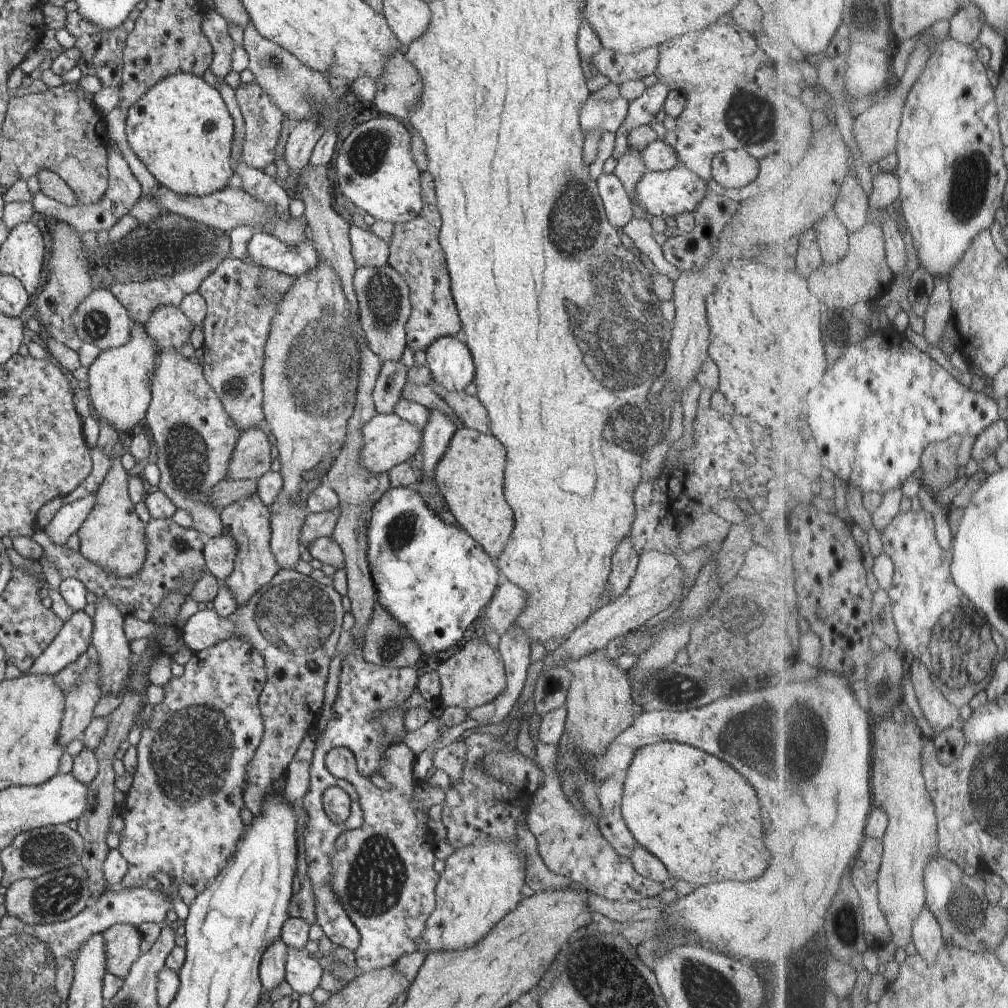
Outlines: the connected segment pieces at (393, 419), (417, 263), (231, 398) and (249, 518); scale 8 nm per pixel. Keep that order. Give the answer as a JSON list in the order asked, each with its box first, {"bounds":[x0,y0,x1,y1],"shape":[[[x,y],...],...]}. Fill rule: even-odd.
[{"bounds":[359,413,422,473],"shape":[[[375,413],[361,428],[362,450],[359,452],[359,465],[372,473],[386,473],[392,466],[404,463],[415,454],[422,441],[422,430],[413,423],[399,418],[395,413]]]},{"bounds":[387,171,461,352],"shape":[[[420,171],[420,197],[422,202],[421,210],[417,216],[406,223],[395,223],[392,239],[388,242],[387,264],[398,272],[408,286],[408,297],[410,302],[410,313],[404,322],[404,335],[406,346],[412,352],[425,350],[436,338],[440,336],[459,336],[461,333],[461,323],[458,312],[450,293],[450,278],[444,261],[444,254],[438,241],[440,231],[440,214],[436,207],[434,195],[434,180],[430,172]]]},{"bounds":[197,256,279,434],"shape":[[[225,256],[217,266],[212,267],[209,274],[198,284],[197,293],[206,304],[206,316],[202,320],[204,350],[200,362],[203,378],[217,395],[225,414],[233,421],[239,434],[245,429],[259,427],[265,429],[264,414],[262,411],[262,356],[264,344],[270,327],[270,320],[276,311],[279,299],[267,301],[260,296],[259,278],[260,268],[241,262],[231,256]]]},{"bounds":[218,492,279,607],"shape":[[[256,492],[234,500],[228,507],[218,512],[222,534],[231,537],[236,543],[231,574],[222,583],[234,594],[237,607],[244,605],[248,598],[257,592],[258,588],[265,586],[279,569],[270,551],[269,513],[269,508],[261,502]]]}]

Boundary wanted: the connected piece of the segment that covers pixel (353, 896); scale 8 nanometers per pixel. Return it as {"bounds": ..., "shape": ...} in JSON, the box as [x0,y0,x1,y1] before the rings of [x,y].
{"bounds":[330,743,439,973],"shape":[[[391,743],[389,747],[386,748],[386,751],[384,752],[384,764],[378,772],[384,778],[385,782],[389,784],[387,790],[380,790],[369,781],[369,778],[361,776],[361,774],[356,771],[356,768],[353,768],[353,762],[351,762],[351,764],[345,764],[345,766],[347,766],[347,782],[350,782],[354,786],[358,796],[358,803],[362,810],[362,823],[361,826],[358,826],[356,829],[342,830],[339,833],[339,836],[334,840],[334,855],[330,860],[330,867],[332,868],[330,887],[338,896],[340,905],[347,913],[347,916],[351,919],[353,926],[357,929],[359,942],[357,948],[353,951],[354,962],[357,970],[363,973],[391,967],[399,956],[417,951],[416,946],[418,944],[418,938],[421,936],[421,933],[425,928],[426,918],[431,914],[431,911],[435,906],[434,889],[436,888],[439,873],[433,869],[433,860],[435,860],[435,856],[433,855],[433,841],[429,838],[429,834],[427,834],[427,814],[422,809],[419,809],[418,805],[413,803],[410,798],[413,787],[417,784],[412,775],[413,763],[414,755],[404,743]]]}

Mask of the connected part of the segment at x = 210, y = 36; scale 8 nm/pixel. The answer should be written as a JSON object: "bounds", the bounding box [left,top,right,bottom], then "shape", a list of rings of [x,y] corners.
{"bounds":[201,8,234,79],"shape":[[[207,8],[203,13],[201,30],[212,48],[212,61],[208,69],[217,79],[223,79],[231,71],[230,54],[234,48],[227,33],[226,20]]]}

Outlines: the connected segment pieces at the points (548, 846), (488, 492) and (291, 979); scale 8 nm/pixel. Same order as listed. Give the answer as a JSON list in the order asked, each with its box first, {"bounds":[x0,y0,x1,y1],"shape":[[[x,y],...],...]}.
[{"bounds":[526,740,662,901],"shape":[[[538,740],[534,743],[534,761],[543,773],[541,786],[531,797],[526,815],[526,825],[535,837],[538,854],[544,865],[556,874],[573,879],[577,886],[595,892],[609,900],[638,901],[654,898],[662,891],[661,883],[642,877],[635,872],[630,860],[617,855],[613,847],[601,836],[598,825],[590,815],[582,815],[565,798],[560,787],[558,771],[555,770],[557,746]]]},{"bounds":[432,428,514,558],"shape":[[[456,428],[432,472],[435,490],[444,498],[455,522],[492,558],[498,558],[511,536],[514,516],[503,494],[505,449],[489,432]]]},{"bounds":[284,947,322,995],"shape":[[[286,947],[284,978],[297,994],[309,995],[319,984],[322,968],[317,958],[311,958],[305,948]]]}]

